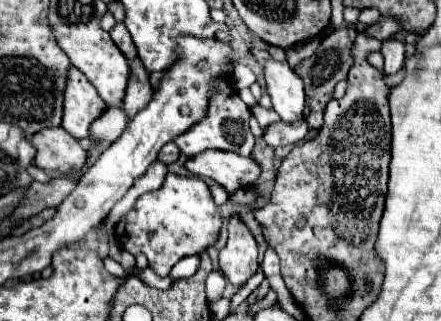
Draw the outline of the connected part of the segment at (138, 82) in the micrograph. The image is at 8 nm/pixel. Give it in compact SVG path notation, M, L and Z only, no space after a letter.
M134 59L130 63L130 69L132 69L132 77L128 81L126 97L124 97L124 111L128 119L132 119L140 109L144 109L150 103L154 93L148 81L148 71L142 67L142 61Z

